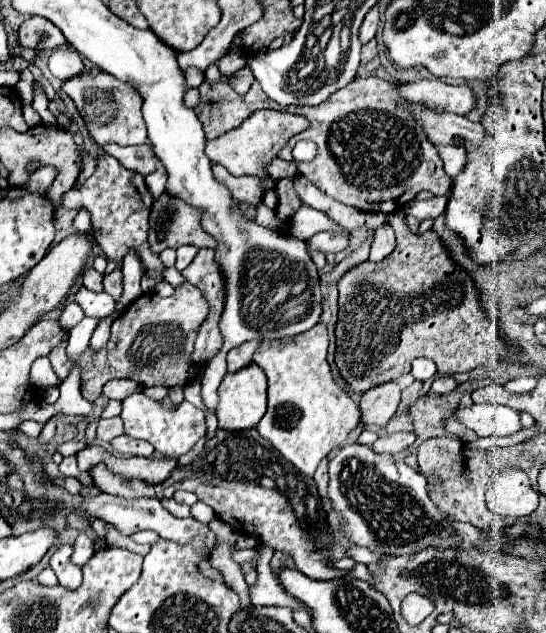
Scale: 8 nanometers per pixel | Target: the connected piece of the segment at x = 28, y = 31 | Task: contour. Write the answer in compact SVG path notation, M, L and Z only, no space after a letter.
M38 16L28 18L20 26L18 36L20 36L18 38L20 46L34 48L34 50L54 50L66 44L66 38L62 36L62 32L50 20L38 18Z

